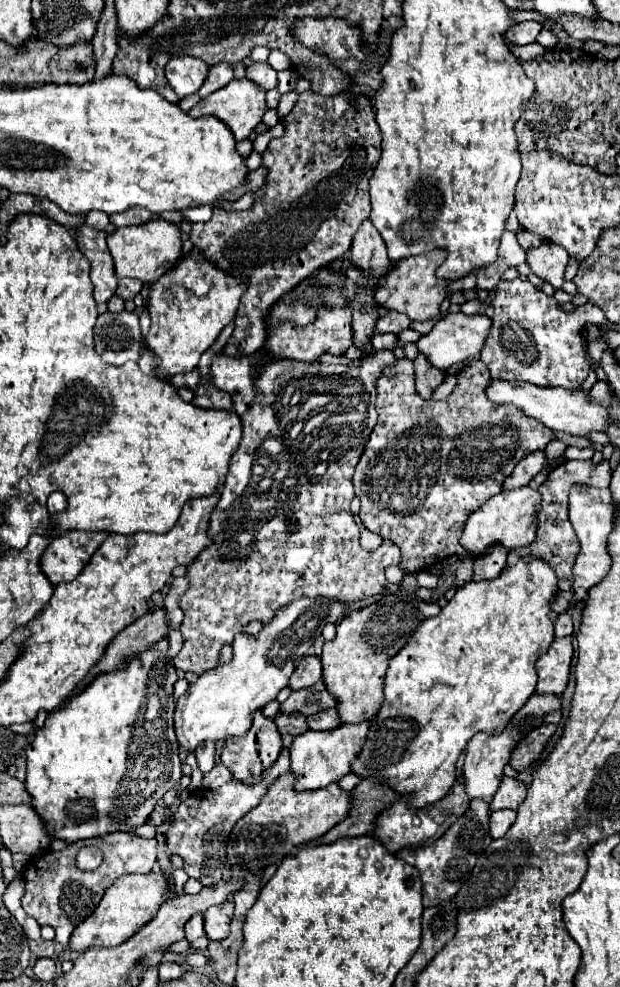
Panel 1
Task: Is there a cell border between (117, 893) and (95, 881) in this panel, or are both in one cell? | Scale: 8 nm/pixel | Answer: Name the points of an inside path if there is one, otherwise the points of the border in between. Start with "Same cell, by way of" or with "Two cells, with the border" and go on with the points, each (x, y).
Two cells, with the border (68, 948), (75, 927), (93, 914), (97, 905), (101, 902), (105, 891), (119, 877), (128, 874), (149, 874), (156, 871)

